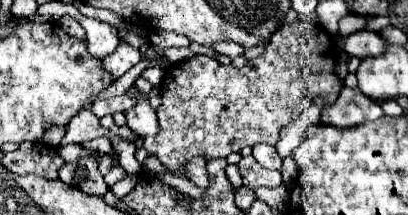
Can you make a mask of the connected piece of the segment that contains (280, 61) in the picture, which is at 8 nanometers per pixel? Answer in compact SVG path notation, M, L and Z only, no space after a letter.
M293 22L283 28L279 28L273 36L265 52L249 60L245 68L237 70L235 66L225 66L209 56L195 56L191 60L183 60L177 64L171 64L165 70L163 82L161 82L161 96L163 104L157 108L159 118L159 134L153 138L145 138L145 150L175 176L185 174L185 164L197 156L203 156L207 162L213 158L229 156L231 152L239 152L245 146L255 146L259 142L277 144L279 134L285 126L289 126L293 120L301 116L301 112L313 104L309 92L315 92L317 96L339 96L339 78L333 72L337 62L337 46L333 42L333 36L321 38L321 34L315 34L311 30L315 26L313 22Z

